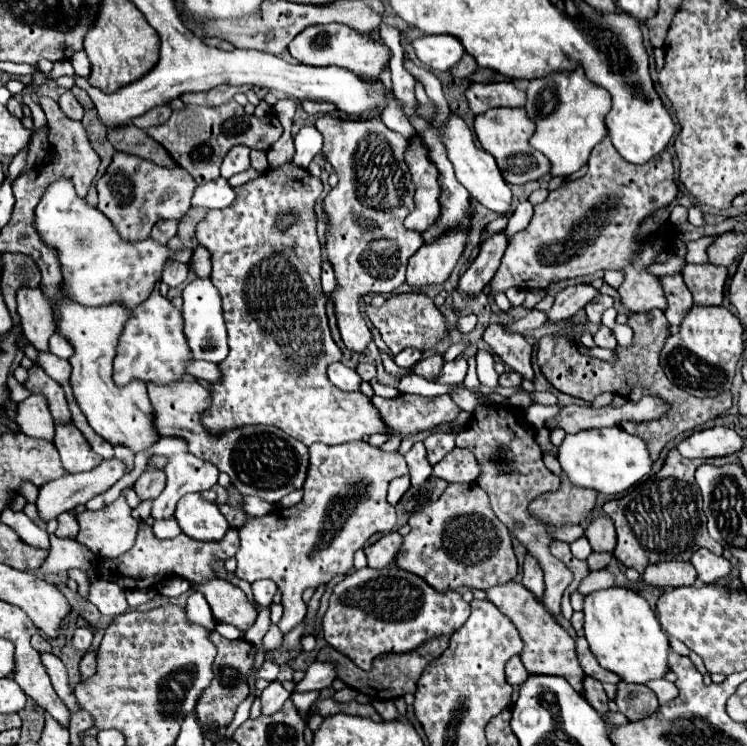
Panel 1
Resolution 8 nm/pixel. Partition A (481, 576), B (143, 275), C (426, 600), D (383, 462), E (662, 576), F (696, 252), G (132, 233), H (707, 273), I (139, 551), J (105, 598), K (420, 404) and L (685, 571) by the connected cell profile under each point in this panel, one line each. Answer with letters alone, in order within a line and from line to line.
A
B
C
D
E L
F
G
H
I
J
K

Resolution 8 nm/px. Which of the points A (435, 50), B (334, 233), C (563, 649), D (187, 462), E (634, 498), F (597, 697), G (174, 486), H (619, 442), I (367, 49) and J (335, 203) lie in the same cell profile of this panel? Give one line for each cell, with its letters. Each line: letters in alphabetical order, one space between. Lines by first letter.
A
B J
C
D G
E
F
H
I

